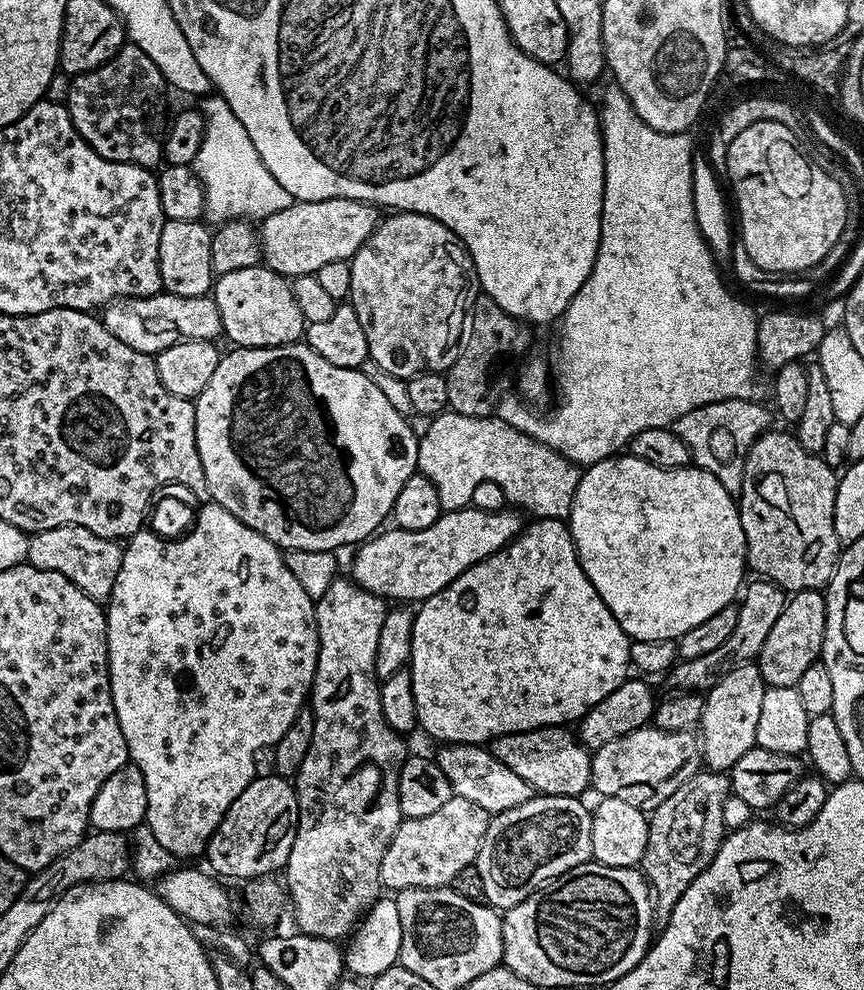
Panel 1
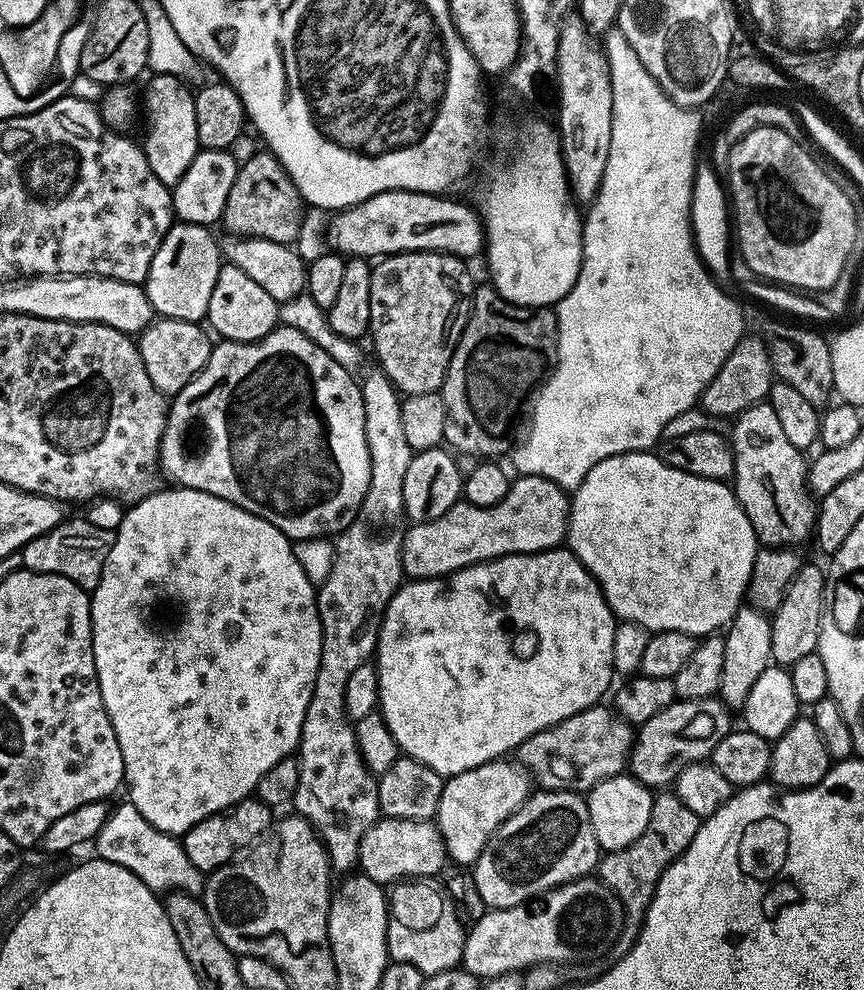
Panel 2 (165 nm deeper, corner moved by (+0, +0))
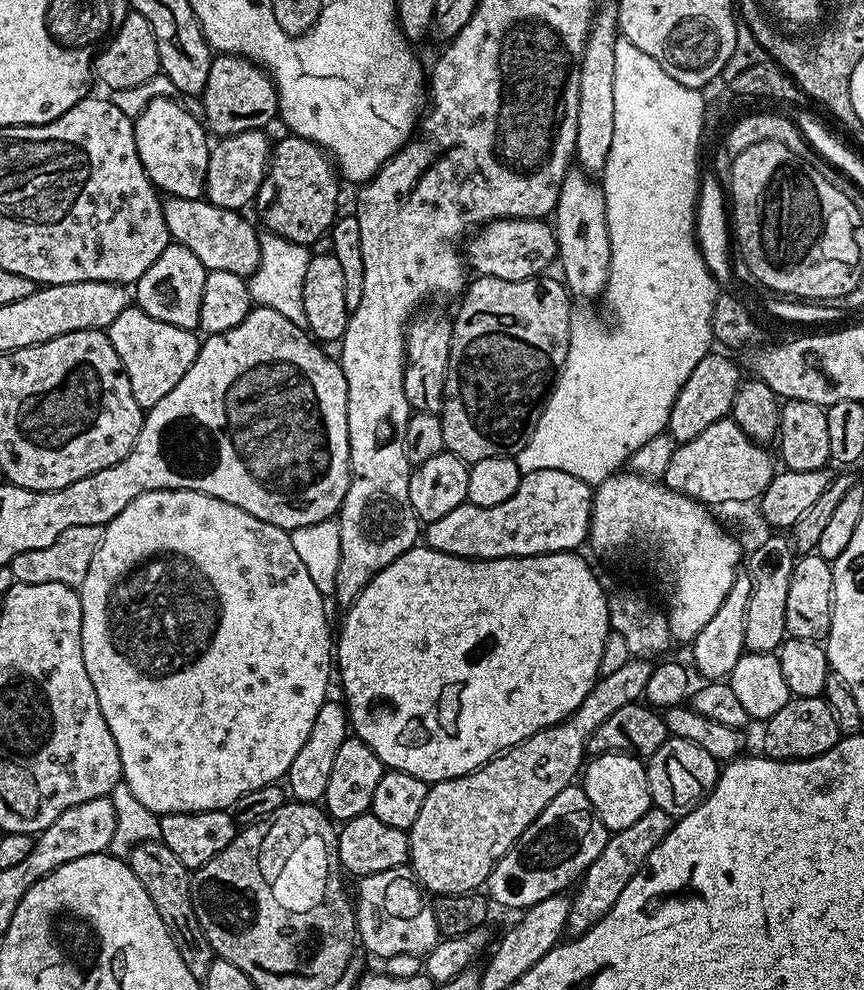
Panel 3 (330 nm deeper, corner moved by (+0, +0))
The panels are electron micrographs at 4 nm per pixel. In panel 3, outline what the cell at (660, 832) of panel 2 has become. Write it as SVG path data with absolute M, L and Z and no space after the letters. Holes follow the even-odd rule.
M653 806L646 810L646 814L642 814L642 818L638 818L638 822L634 822L634 826L626 826L626 830L618 830L609 835L602 854L598 854L596 861L584 871L575 889L576 896L571 897L572 909L568 915L567 931L573 937L589 932L612 909L614 902L618 902L618 894L626 890L626 882L638 874L654 846L658 846L658 842L670 834L673 823L674 817L666 814L666 810Z

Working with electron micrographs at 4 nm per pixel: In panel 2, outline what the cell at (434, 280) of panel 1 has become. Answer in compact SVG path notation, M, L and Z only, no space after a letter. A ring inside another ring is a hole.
M397 252L395 256L385 256L379 261L380 265L372 268L372 277L370 278L370 341L376 347L376 356L380 359L379 367L385 376L392 381L393 388L397 393L404 396L413 396L414 394L430 394L431 392L440 392L444 386L444 375L448 372L450 358L454 354L456 344L464 332L464 324L468 321L468 313L472 311L471 299L474 295L474 283L472 276L468 273L468 268L463 259L459 256L451 256L445 252Z

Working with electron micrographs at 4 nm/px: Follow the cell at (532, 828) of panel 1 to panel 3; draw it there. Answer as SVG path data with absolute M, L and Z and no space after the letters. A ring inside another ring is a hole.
M583 787L564 788L544 807L542 814L538 814L538 818L534 818L534 822L526 826L526 830L514 842L514 846L510 846L510 850L506 850L506 854L502 854L502 858L496 861L494 870L488 876L487 895L493 901L496 899L502 907L516 908L515 910L523 910L551 896L559 896L568 890L564 888L571 889L583 876L584 871L596 861L598 854L602 854L609 835L590 798L586 798Z

